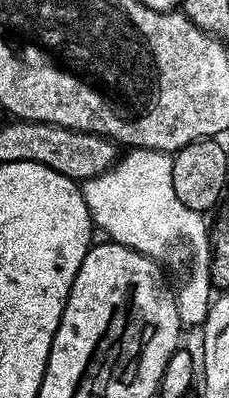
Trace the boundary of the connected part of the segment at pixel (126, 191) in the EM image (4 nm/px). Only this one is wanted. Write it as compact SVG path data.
M131 149L124 153L127 154L124 157L122 154L110 169L82 182L83 198L91 212L91 220L111 236L108 238L114 244L135 249L152 259L159 259L178 241L187 241L192 261L191 278L183 294L180 292L177 297L179 320L184 326L202 326L213 300L208 218L177 199L177 191L173 191L172 154L158 153L155 149Z

